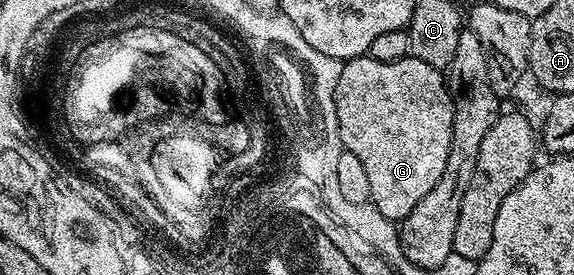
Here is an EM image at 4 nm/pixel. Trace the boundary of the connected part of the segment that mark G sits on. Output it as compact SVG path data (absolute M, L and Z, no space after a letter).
M368 57L348 60L344 64L342 73L339 76L339 83L335 87L334 93L335 113L338 115L339 137L344 150L355 153L355 157L359 157L363 169L367 173L367 181L371 185L371 193L369 198L374 207L383 213L385 219L400 221L407 217L407 213L411 213L411 209L415 209L415 205L419 205L419 201L423 201L423 197L427 197L427 193L431 193L431 189L435 189L435 181L439 181L439 177L443 177L443 169L447 166L447 153L451 153L451 129L453 128L453 102L449 96L449 85L446 76L442 74L438 68L427 65L423 61L414 59L400 59L399 61L375 61Z

